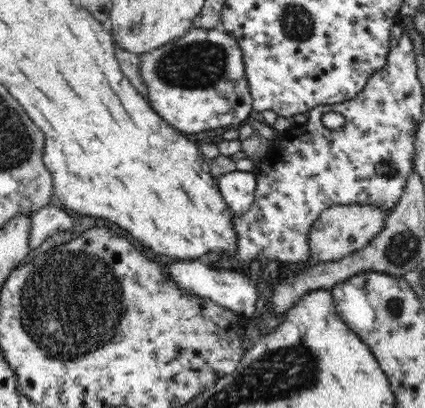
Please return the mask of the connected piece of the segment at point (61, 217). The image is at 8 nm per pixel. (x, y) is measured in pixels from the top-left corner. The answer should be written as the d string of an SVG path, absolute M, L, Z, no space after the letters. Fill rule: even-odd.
M46 204L31 216L30 248L40 246L58 231L68 232L75 226L74 217L62 206Z

